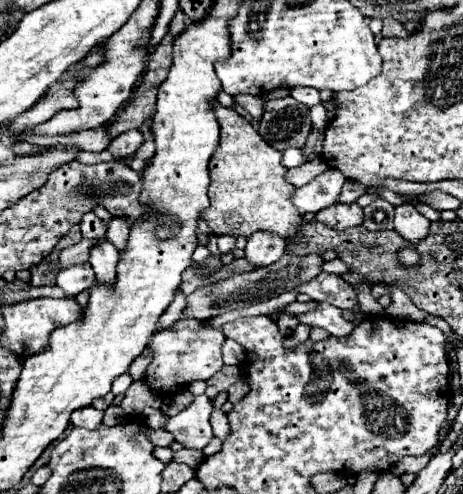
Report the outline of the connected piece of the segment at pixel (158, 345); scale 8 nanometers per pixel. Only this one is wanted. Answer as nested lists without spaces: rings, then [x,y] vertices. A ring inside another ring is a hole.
[[[178,320],[172,328],[162,330],[152,336],[152,352],[154,360],[146,370],[146,382],[158,394],[174,394],[192,380],[208,380],[222,366],[222,344],[224,344],[222,328],[212,328],[208,322],[198,320]]]

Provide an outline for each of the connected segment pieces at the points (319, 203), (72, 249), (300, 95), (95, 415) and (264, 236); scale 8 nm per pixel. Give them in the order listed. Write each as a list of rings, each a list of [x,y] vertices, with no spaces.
[[[328,168],[324,174],[316,176],[310,184],[296,188],[292,194],[292,204],[298,208],[300,214],[320,212],[336,204],[336,198],[344,182],[346,178],[342,176],[342,172],[336,172],[336,168]]]
[[[82,238],[78,244],[64,248],[64,250],[60,252],[60,268],[68,268],[68,266],[72,266],[72,264],[88,262],[92,244],[96,244],[96,242],[94,242],[94,240],[86,240],[86,238]]]
[[[300,86],[300,88],[290,88],[290,96],[296,98],[298,102],[306,104],[306,106],[314,106],[314,104],[320,102],[320,94],[318,94],[318,90],[314,90],[314,88],[304,88],[304,86]]]
[[[92,406],[80,408],[80,410],[76,410],[72,414],[72,424],[78,426],[78,428],[90,428],[90,430],[94,430],[94,428],[98,428],[102,424],[102,416],[104,416],[104,412],[96,410]]]
[[[256,232],[248,238],[246,244],[246,260],[250,264],[268,266],[286,252],[286,240],[280,240],[280,236],[272,236],[272,232]]]

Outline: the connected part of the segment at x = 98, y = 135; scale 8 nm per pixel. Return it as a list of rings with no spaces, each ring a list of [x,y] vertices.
[[[112,120],[104,122],[104,126],[94,128],[94,130],[82,130],[82,132],[74,132],[68,136],[52,136],[52,138],[38,138],[38,144],[42,146],[52,146],[52,144],[74,144],[80,146],[82,150],[88,152],[102,152],[108,148],[112,136],[108,134],[108,124],[112,124]]]

